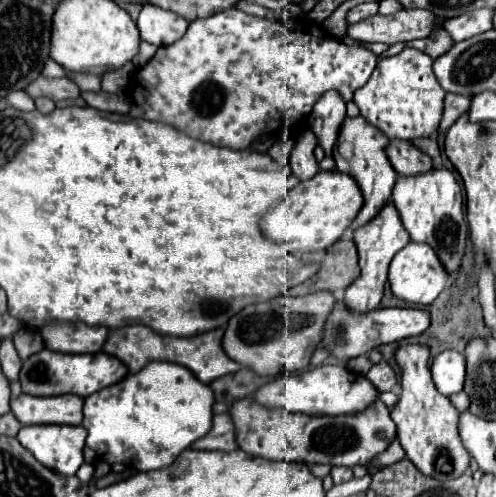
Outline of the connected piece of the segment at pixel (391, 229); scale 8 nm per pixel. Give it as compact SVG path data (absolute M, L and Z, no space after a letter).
M388 203L388 209L384 209L384 213L380 213L380 217L376 217L376 221L372 221L372 225L366 225L364 229L360 229L360 233L356 233L354 243L358 249L358 257L360 257L360 277L344 291L344 307L350 313L368 313L378 309L382 293L384 293L384 285L388 281L388 265L392 261L392 257L406 247L406 243L410 241L408 231L404 229L396 207L392 203Z

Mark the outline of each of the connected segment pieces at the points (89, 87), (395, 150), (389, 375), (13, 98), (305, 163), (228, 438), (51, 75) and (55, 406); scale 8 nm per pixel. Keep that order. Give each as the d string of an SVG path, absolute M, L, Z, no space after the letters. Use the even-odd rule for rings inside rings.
M68 73L68 77L72 77L72 81L76 81L76 85L80 85L82 91L92 91L98 93L100 91L100 77L84 77L84 75L76 75L76 73Z
M392 139L386 147L386 153L392 167L400 175L416 175L416 173L432 169L432 159L426 153L418 151L410 141Z
M380 361L378 365L374 365L368 373L366 379L372 381L372 385L376 385L376 391L392 391L396 389L396 375L392 371L392 367L386 361Z
M16 91L16 93L8 93L8 101L20 109L20 111L32 111L34 107L34 99L26 93L26 91Z
M308 129L304 131L304 135L298 139L292 157L290 157L290 167L292 167L292 175L296 175L300 181L306 181L310 177L314 177L320 169L318 169L318 161L314 159L314 147L318 145L316 135Z
M228 413L216 415L214 423L212 423L212 433L208 433L208 437L196 441L196 445L192 445L192 447L202 449L202 451L234 451L234 449L238 449L232 417Z
M48 59L48 65L44 65L44 73L42 75L48 77L48 79L56 79L56 77L66 77L66 71L62 69L62 65L58 65L56 61Z
M18 395L10 401L14 417L22 425L80 425L82 397L32 397Z

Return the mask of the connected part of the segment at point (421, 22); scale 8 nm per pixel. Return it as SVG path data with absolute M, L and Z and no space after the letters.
M402 9L394 15L372 15L358 23L348 25L348 35L358 41L380 41L394 45L398 41L412 41L428 37L436 23L434 13L426 9Z

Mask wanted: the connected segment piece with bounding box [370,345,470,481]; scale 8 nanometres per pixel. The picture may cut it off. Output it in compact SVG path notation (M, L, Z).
M402 345L394 353L394 359L402 371L402 375L400 375L402 393L400 393L398 403L392 409L392 419L398 427L400 443L394 441L370 465L386 467L386 465L400 461L406 455L424 475L436 477L438 481L450 481L450 479L460 477L466 471L466 467L470 465L468 451L464 449L460 435L456 433L456 421L458 421L460 413L452 405L452 401L436 389L436 385L432 381L430 367L428 367L430 347L428 345Z

